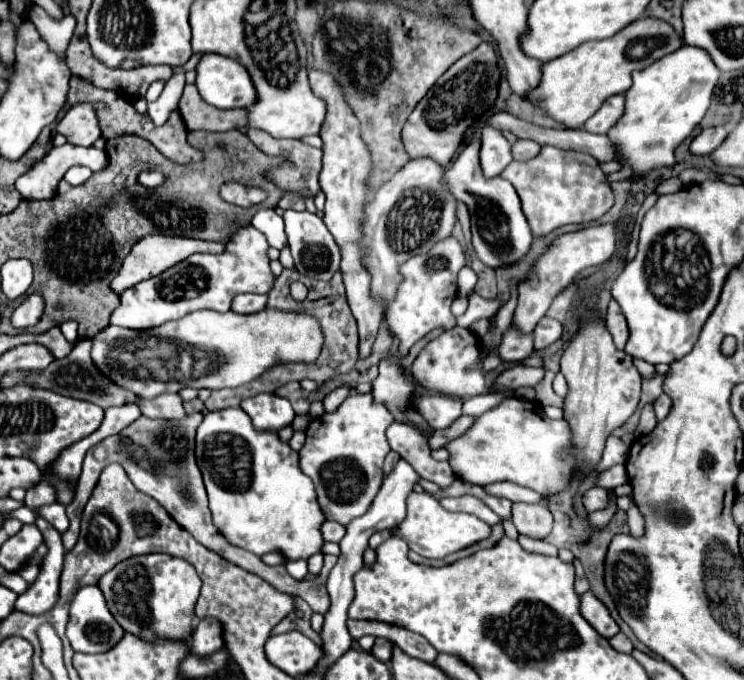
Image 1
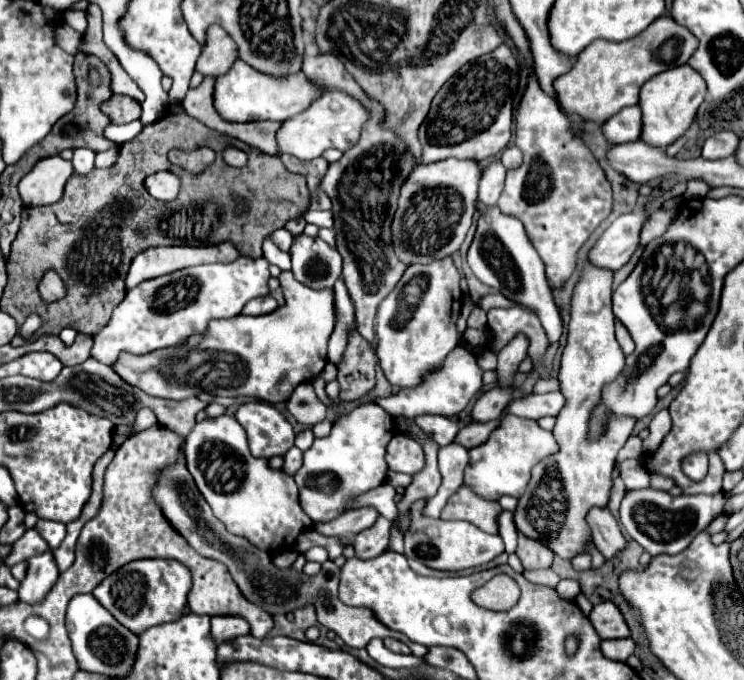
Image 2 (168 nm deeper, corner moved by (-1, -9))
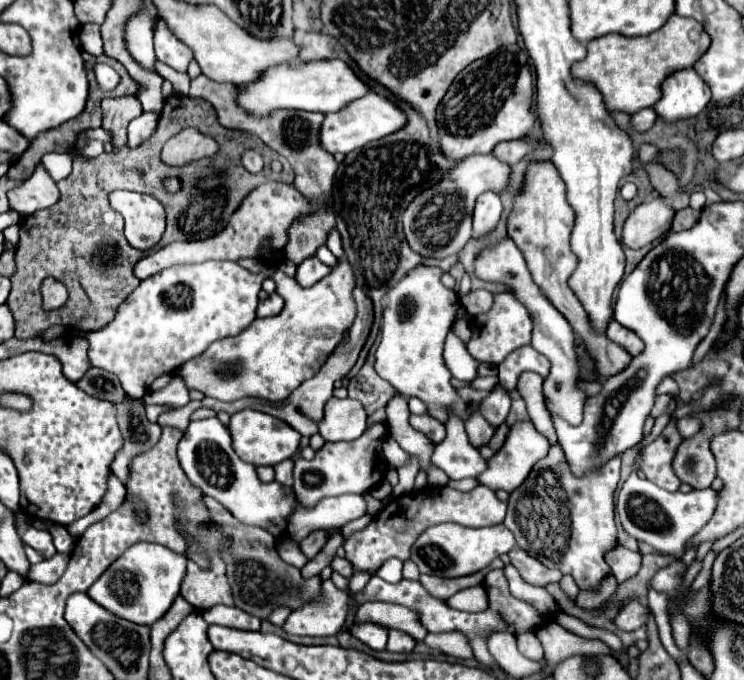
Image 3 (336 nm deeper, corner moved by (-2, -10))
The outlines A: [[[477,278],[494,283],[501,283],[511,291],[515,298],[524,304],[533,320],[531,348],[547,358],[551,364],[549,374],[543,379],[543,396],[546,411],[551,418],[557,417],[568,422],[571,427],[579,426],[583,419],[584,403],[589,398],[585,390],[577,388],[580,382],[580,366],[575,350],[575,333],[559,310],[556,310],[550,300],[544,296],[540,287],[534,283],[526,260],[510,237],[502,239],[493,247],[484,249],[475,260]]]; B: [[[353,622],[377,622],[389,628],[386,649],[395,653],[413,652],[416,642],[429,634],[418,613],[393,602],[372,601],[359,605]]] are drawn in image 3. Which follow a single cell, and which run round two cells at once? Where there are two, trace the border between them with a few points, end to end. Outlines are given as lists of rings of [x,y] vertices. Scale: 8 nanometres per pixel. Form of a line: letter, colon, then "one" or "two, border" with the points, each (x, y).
A: one
B: two, border (389, 629), (401, 629), (416, 641)

